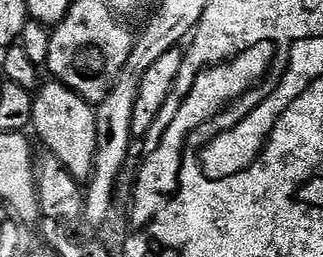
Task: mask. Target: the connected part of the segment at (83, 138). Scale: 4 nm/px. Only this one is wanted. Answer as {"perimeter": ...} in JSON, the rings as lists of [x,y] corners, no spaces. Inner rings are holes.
{"perimeter":[[[50,80],[39,85],[34,94],[34,121],[32,123],[33,133],[38,133],[38,138],[47,146],[49,153],[74,177],[77,182],[83,184],[89,182],[94,171],[96,160],[96,148],[98,147],[98,115],[95,107],[86,102],[76,92],[72,92],[65,84],[57,80]]]}

